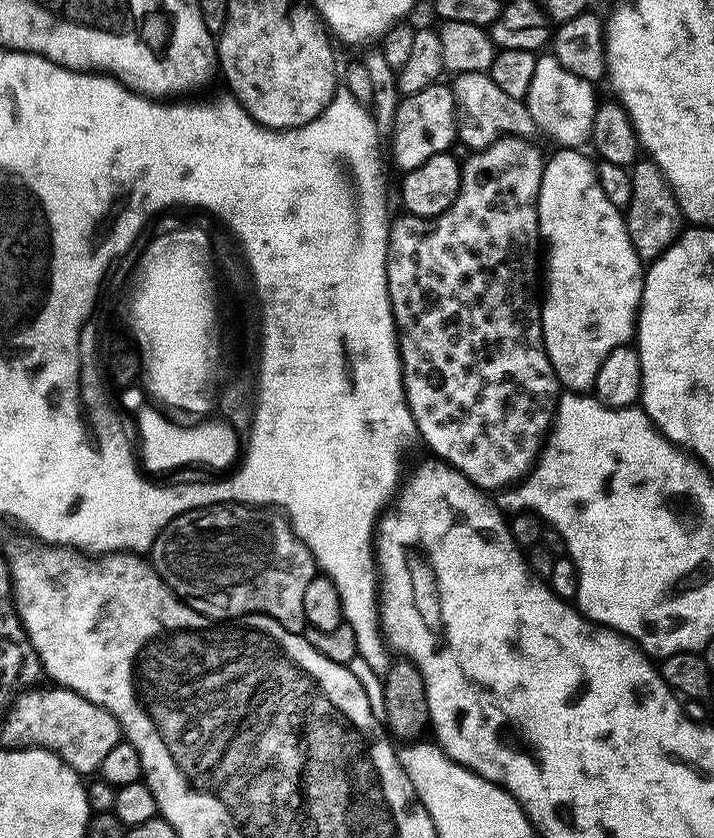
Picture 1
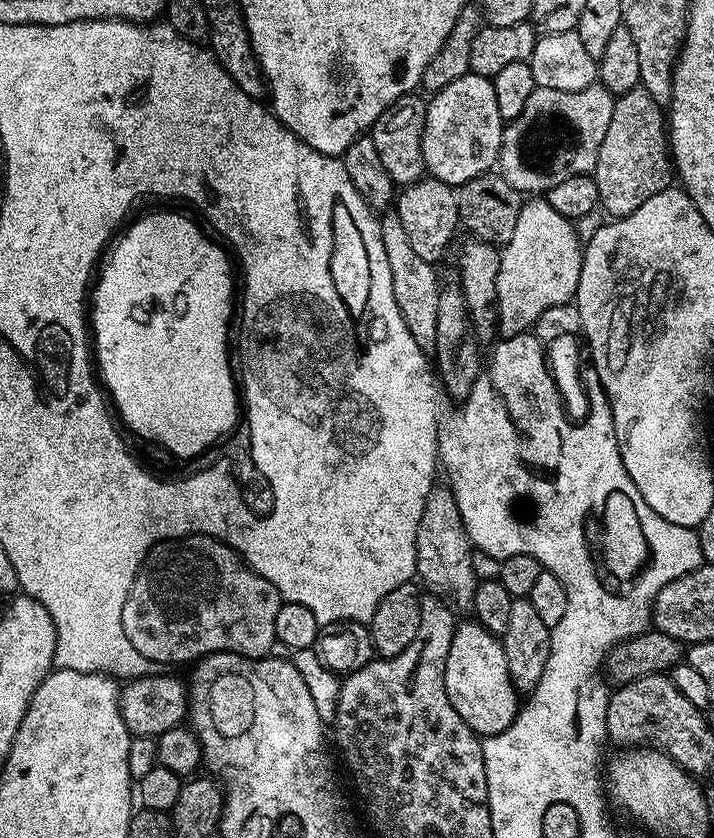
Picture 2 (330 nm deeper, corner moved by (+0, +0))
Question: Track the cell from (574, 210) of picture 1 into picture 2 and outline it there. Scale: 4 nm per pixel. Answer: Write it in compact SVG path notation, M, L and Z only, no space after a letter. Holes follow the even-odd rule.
M528 198L523 201L514 234L500 252L500 265L496 279L495 311L498 313L498 332L501 337L527 332L548 307L569 303L575 297L578 278L582 270L582 241L577 236L577 225L568 220L546 198Z

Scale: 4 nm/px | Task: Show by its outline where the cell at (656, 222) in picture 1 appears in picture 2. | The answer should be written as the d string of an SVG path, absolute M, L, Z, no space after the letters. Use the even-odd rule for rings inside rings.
M639 86L617 95L615 101L614 114L610 114L610 126L606 126L606 138L602 138L594 173L599 207L612 218L634 214L642 202L669 188L674 180L665 109Z

